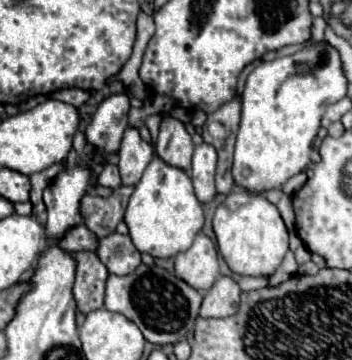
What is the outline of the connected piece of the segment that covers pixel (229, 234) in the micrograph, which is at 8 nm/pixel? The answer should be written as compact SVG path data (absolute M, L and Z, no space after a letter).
M231 192L217 206L213 216L217 246L229 268L243 276L271 276L289 250L285 222L275 204L267 198L247 192Z

